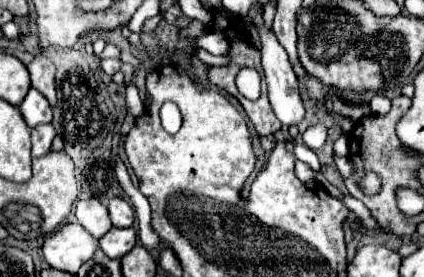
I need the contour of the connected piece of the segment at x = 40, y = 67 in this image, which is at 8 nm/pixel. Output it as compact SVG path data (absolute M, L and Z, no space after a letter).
M37 55L29 65L31 75L31 87L35 87L39 93L47 97L51 105L57 103L57 89L55 89L55 65L51 65L51 59L45 55Z

